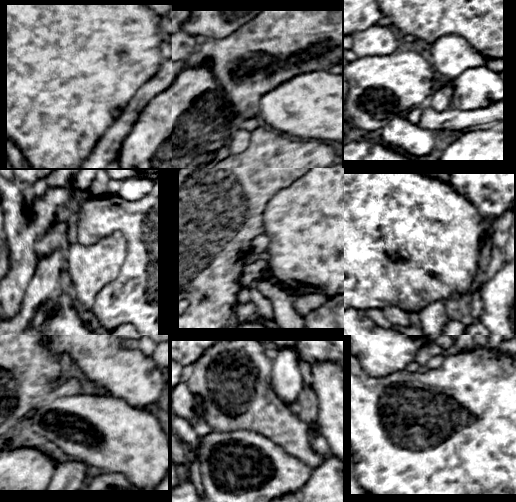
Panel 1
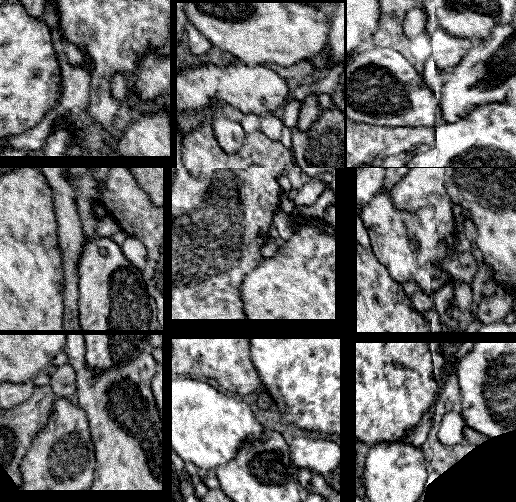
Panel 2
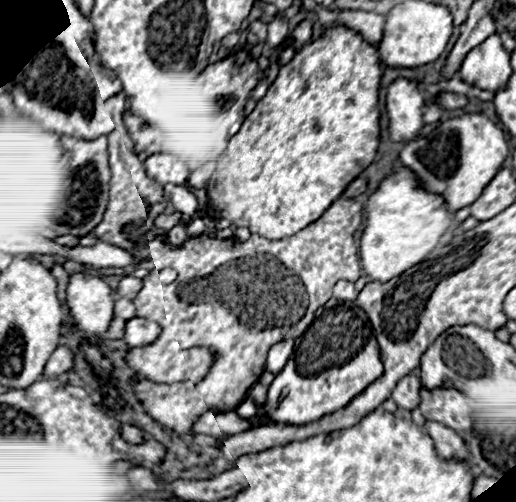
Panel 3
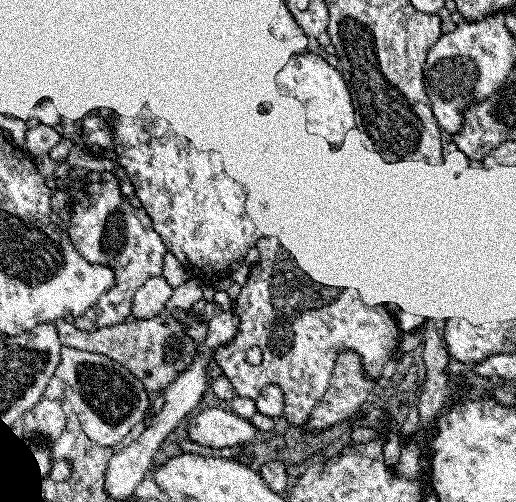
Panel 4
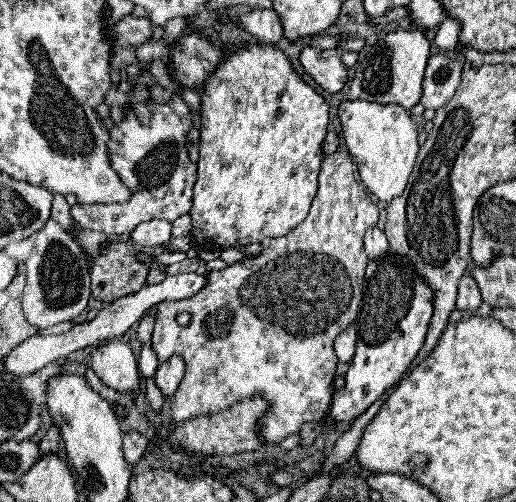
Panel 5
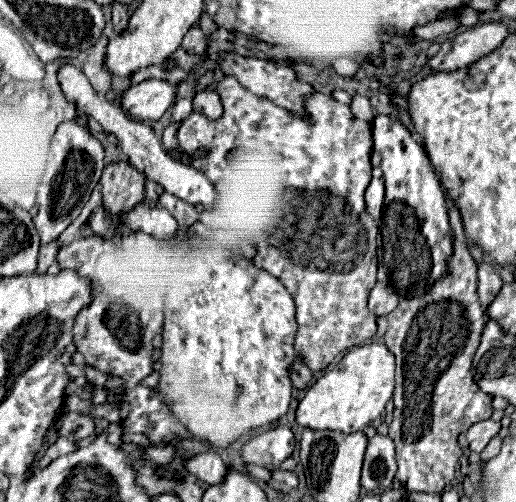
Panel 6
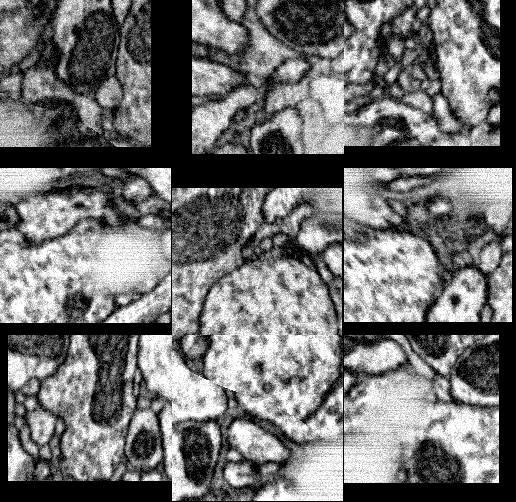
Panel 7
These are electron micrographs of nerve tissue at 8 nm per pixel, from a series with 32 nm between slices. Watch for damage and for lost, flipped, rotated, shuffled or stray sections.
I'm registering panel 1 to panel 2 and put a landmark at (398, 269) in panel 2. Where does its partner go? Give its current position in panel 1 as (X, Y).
(353, 318)

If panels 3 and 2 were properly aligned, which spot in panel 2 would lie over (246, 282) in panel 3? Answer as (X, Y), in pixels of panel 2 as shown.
(216, 233)

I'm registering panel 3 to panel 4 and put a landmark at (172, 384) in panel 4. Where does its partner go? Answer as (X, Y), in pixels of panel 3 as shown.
(111, 244)

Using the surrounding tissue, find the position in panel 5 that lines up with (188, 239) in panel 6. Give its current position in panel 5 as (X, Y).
(200, 246)

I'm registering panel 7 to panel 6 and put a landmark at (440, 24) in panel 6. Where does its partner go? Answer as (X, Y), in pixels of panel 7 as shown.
(385, 181)

